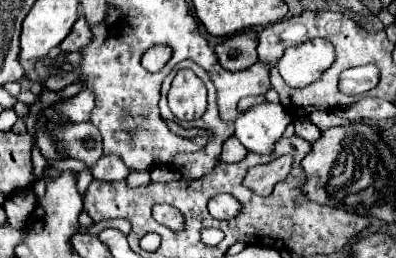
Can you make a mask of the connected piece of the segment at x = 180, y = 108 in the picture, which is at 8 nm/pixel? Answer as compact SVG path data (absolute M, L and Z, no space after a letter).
M188 68L181 69L167 93L169 109L177 119L193 121L205 113L207 107L207 91L201 79Z

